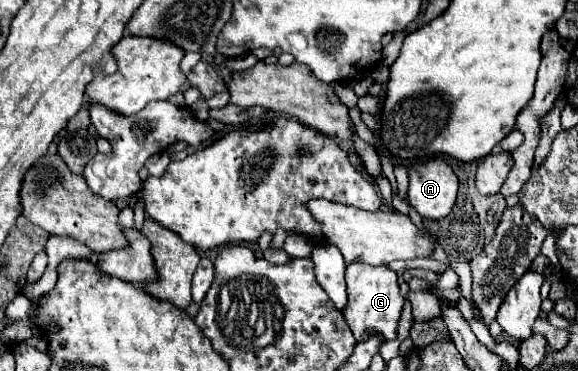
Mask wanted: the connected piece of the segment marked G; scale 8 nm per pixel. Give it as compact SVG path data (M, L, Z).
M354 262L346 270L346 286L348 286L348 304L342 310L346 324L350 326L354 338L358 342L378 336L382 342L398 338L398 320L404 306L404 296L398 286L398 276L388 266L368 266L362 262Z

